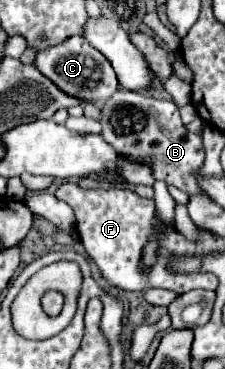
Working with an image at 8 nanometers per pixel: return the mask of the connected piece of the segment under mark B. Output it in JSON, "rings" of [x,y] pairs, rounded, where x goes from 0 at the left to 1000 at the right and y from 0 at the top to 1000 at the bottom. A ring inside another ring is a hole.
{"rings":[[[520,244],[476,276],[449,287],[440,320],[458,352],[458,374],[538,417],[591,428],[662,428],[662,455],[689,488],[724,488],[769,499],[840,526],[876,520],[876,499],[858,493],[858,466],[902,450],[911,401],[893,390],[893,369],[858,363],[822,347],[796,314],[796,293],[742,271],[689,271],[671,260],[636,260],[573,244]],[[600,347],[636,347],[600,358]]]}

